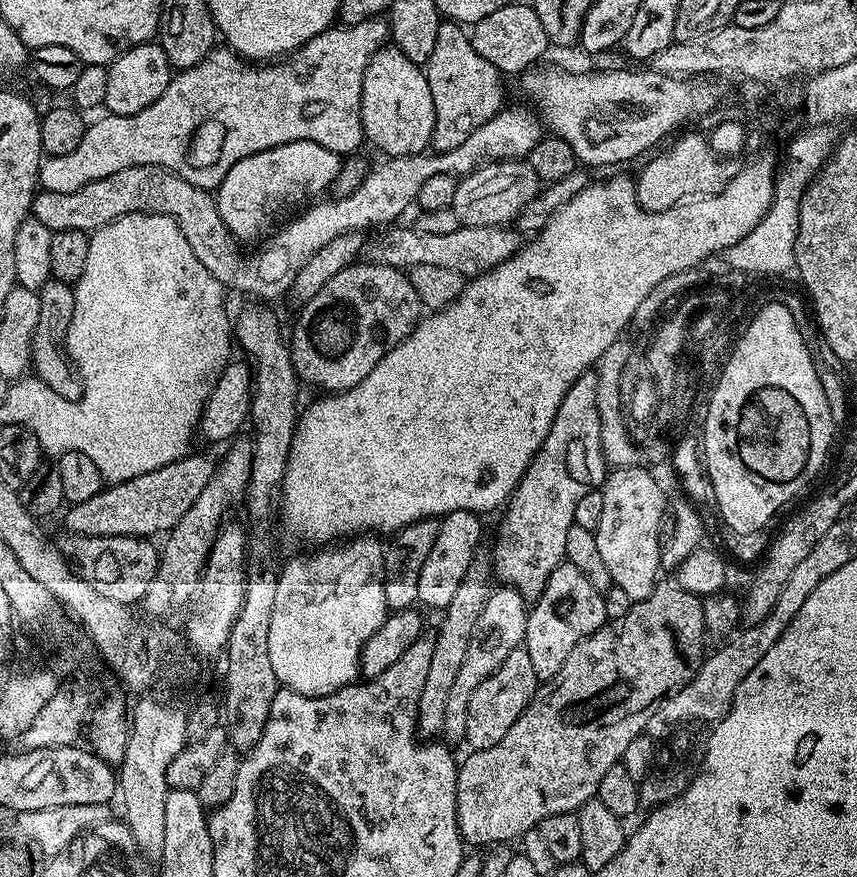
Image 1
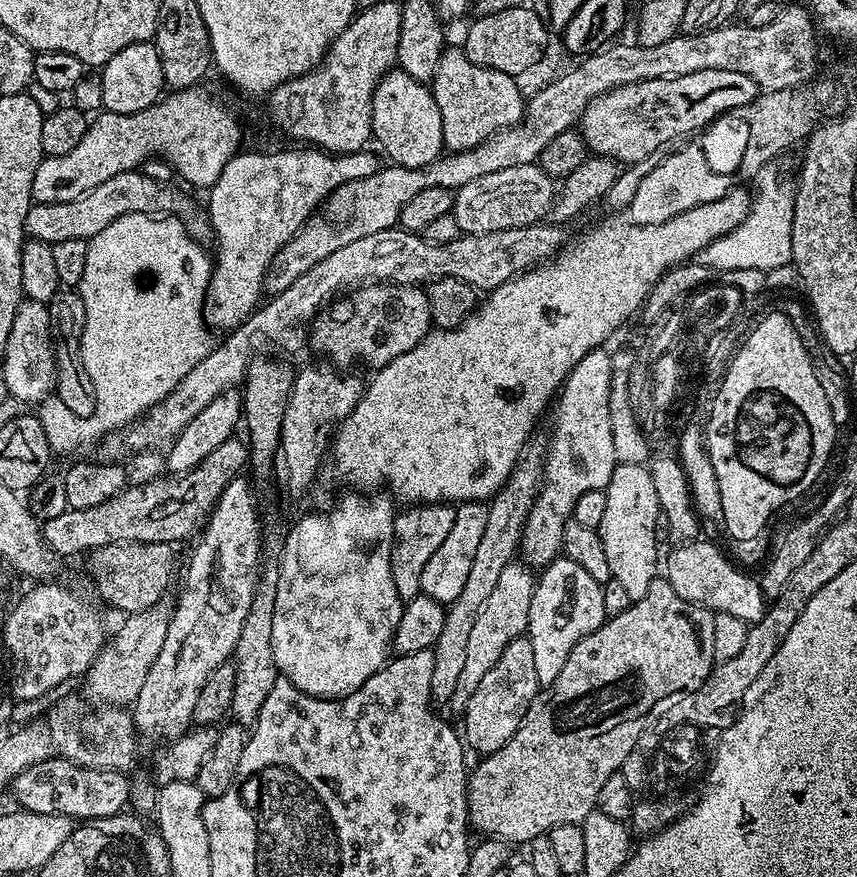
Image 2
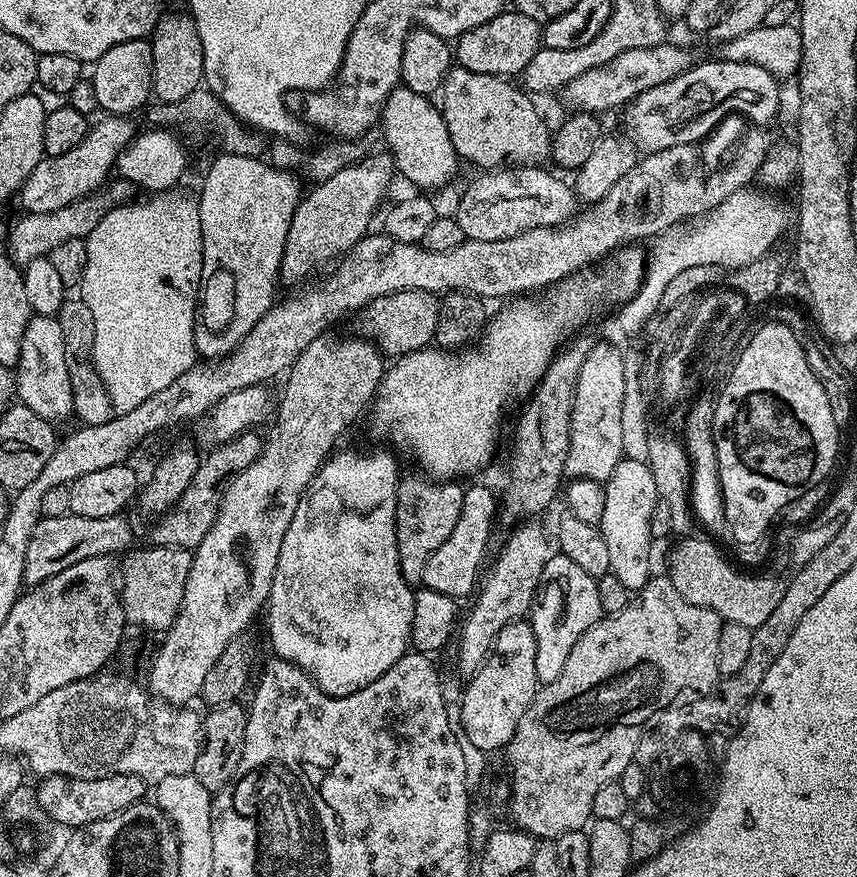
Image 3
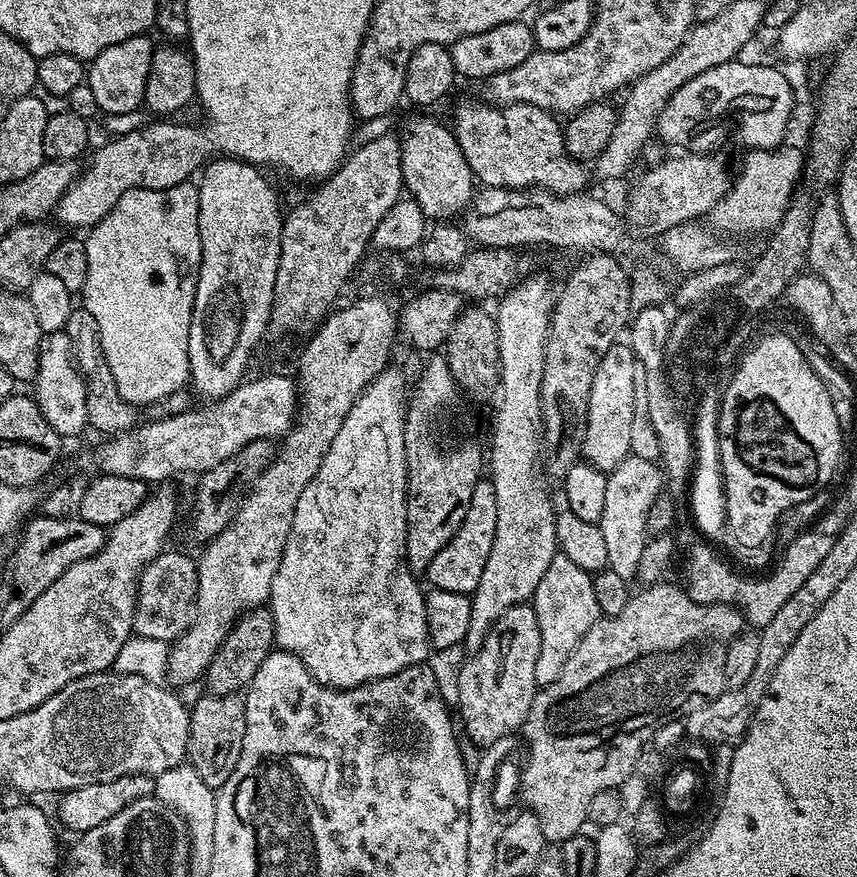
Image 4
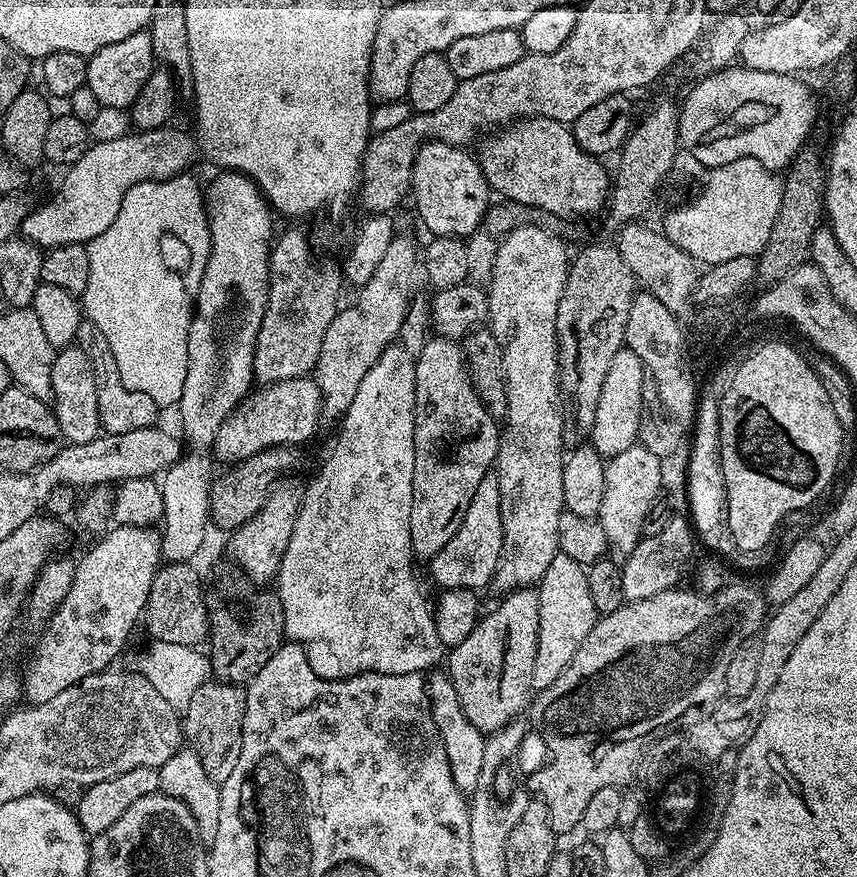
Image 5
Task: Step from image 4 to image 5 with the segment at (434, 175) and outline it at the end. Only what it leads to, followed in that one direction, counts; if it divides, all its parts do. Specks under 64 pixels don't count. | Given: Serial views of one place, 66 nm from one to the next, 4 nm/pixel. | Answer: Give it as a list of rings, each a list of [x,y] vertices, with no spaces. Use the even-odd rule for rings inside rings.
[[[430,140],[420,145],[412,167],[411,199],[416,199],[416,212],[432,236],[469,238],[481,231],[490,207],[490,189],[479,159],[463,147]]]

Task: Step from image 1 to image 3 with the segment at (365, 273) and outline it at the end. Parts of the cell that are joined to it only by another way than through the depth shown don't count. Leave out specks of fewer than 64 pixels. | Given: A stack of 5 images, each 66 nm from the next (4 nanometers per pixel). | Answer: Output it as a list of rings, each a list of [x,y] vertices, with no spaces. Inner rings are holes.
[[[402,290],[369,300],[359,313],[359,331],[371,340],[388,358],[399,358],[429,347],[436,339],[436,327],[440,317],[440,300],[437,293],[426,290]]]

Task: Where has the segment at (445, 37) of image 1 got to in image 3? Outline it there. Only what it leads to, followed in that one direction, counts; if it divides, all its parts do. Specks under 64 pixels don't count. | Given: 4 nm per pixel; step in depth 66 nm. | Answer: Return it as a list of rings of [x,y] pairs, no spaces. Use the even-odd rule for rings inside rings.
[[[459,66],[452,67],[446,74],[438,93],[438,107],[461,161],[469,160],[480,170],[500,170],[505,165],[540,166],[549,159],[552,151],[550,128],[544,125],[532,101],[535,99],[523,87],[515,88],[512,84],[515,83],[511,79],[474,74]]]

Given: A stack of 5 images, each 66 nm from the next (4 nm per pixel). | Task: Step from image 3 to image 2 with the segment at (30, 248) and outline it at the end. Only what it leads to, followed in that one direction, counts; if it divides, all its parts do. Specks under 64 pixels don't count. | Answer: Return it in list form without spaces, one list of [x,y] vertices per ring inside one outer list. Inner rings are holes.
[[[142,170],[114,174],[102,186],[94,186],[82,198],[74,198],[74,202],[50,202],[49,204],[33,203],[26,214],[24,231],[33,240],[41,240],[47,244],[66,242],[70,238],[90,241],[94,234],[106,230],[110,222],[122,218],[126,214],[167,214],[176,217],[185,226],[193,240],[208,242],[212,240],[212,227],[208,221],[208,213],[200,208],[184,192],[175,188],[175,183],[155,180],[145,175]]]

